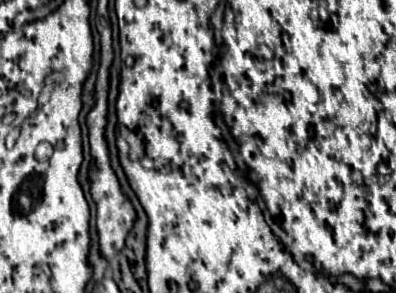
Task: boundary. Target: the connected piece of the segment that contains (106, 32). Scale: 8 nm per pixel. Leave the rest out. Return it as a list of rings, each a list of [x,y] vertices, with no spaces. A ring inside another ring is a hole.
[[[97,21],[97,31],[101,33],[101,61],[99,61],[99,71],[97,71],[97,83],[95,83],[95,105],[93,109],[87,113],[85,123],[89,129],[89,147],[91,147],[91,157],[93,157],[93,165],[89,167],[89,191],[91,197],[97,205],[97,233],[99,233],[99,251],[103,257],[113,257],[115,253],[119,253],[125,245],[125,237],[129,233],[129,229],[135,223],[135,209],[131,205],[131,201],[121,193],[117,177],[109,165],[109,151],[107,151],[107,143],[103,137],[105,131],[105,123],[107,123],[107,93],[109,93],[109,67],[113,63],[113,47],[111,47],[111,27],[109,21]]]

